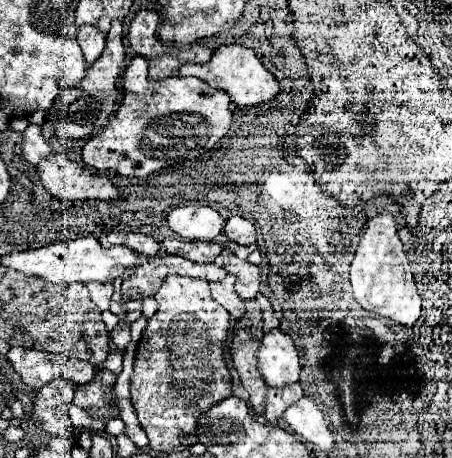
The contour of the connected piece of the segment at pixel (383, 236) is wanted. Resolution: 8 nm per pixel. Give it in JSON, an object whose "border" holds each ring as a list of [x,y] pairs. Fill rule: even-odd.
{"border":[[[380,212],[368,222],[368,228],[362,234],[354,258],[350,262],[350,286],[352,286],[352,296],[364,310],[388,318],[402,326],[418,324],[420,310],[423,309],[422,295],[418,292],[412,266],[396,234],[396,224],[392,214]]]}

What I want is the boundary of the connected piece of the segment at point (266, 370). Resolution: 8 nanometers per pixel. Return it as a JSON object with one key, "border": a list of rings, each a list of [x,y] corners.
{"border":[[[274,328],[262,336],[260,348],[256,352],[260,376],[268,386],[288,386],[298,382],[300,358],[294,340],[282,330]]]}

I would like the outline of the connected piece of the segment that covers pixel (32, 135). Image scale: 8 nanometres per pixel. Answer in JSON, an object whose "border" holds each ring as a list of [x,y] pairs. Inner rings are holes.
{"border":[[[28,124],[28,128],[24,130],[24,140],[22,140],[22,156],[24,156],[24,160],[28,160],[32,166],[38,166],[40,160],[46,158],[48,154],[52,154],[52,148],[42,138],[40,126]]]}

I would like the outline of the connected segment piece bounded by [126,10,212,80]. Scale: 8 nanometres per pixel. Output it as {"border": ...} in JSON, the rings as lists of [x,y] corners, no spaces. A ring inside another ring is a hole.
{"border":[[[140,10],[140,12],[132,18],[130,28],[128,28],[128,34],[126,34],[126,38],[128,38],[130,46],[132,46],[132,50],[134,50],[138,56],[142,56],[142,58],[148,60],[148,72],[150,72],[148,76],[150,76],[152,80],[164,80],[164,78],[172,76],[172,72],[176,72],[176,70],[178,70],[182,64],[186,64],[186,62],[202,64],[202,62],[208,62],[208,60],[210,60],[212,50],[206,48],[206,46],[190,44],[190,46],[184,46],[184,48],[172,48],[172,46],[160,42],[158,36],[156,36],[158,20],[160,20],[160,16],[158,16],[156,10]]]}

